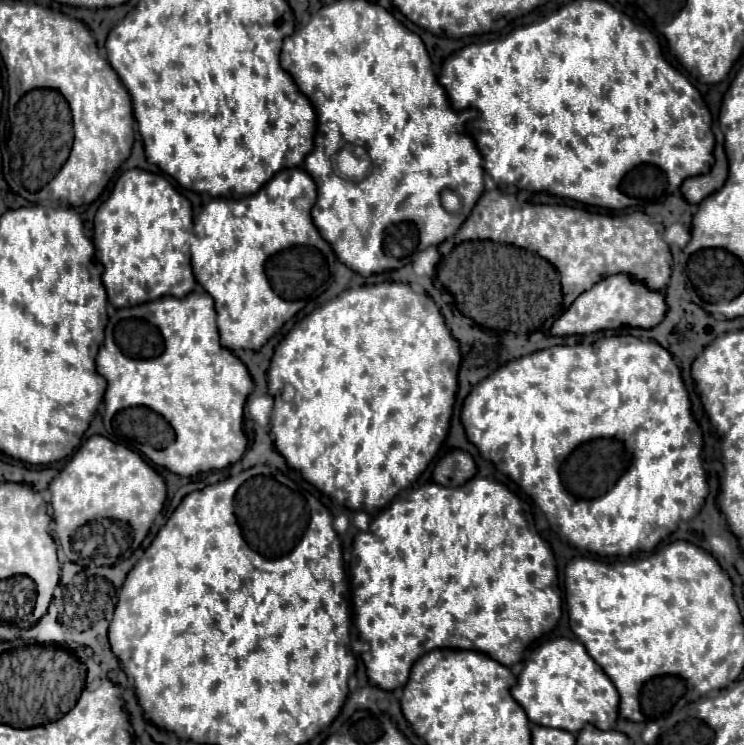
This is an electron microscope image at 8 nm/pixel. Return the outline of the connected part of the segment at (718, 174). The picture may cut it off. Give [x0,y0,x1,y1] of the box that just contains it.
[682,145,728,205]

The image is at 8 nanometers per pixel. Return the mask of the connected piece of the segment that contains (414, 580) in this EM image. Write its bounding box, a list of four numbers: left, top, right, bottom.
[348,477,562,691]

